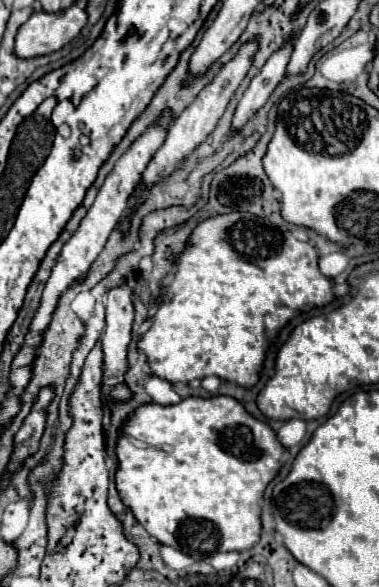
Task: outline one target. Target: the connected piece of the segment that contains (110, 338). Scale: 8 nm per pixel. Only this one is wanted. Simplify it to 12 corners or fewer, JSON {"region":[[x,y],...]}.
{"region":[[127,283],[105,301],[103,387],[109,401],[127,401],[123,375],[133,303]]}

